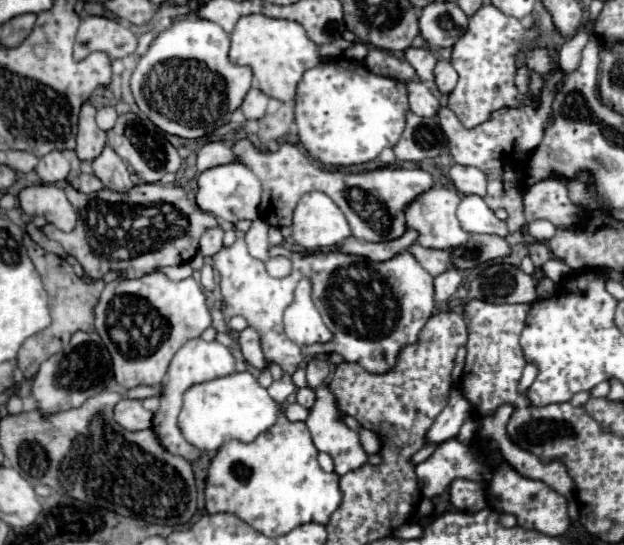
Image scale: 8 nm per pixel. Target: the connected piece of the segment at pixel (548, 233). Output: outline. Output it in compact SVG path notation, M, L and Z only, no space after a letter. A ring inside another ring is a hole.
M532 221L528 225L528 233L534 241L540 241L540 243L546 243L554 237L556 233L556 227L550 223L550 221Z

